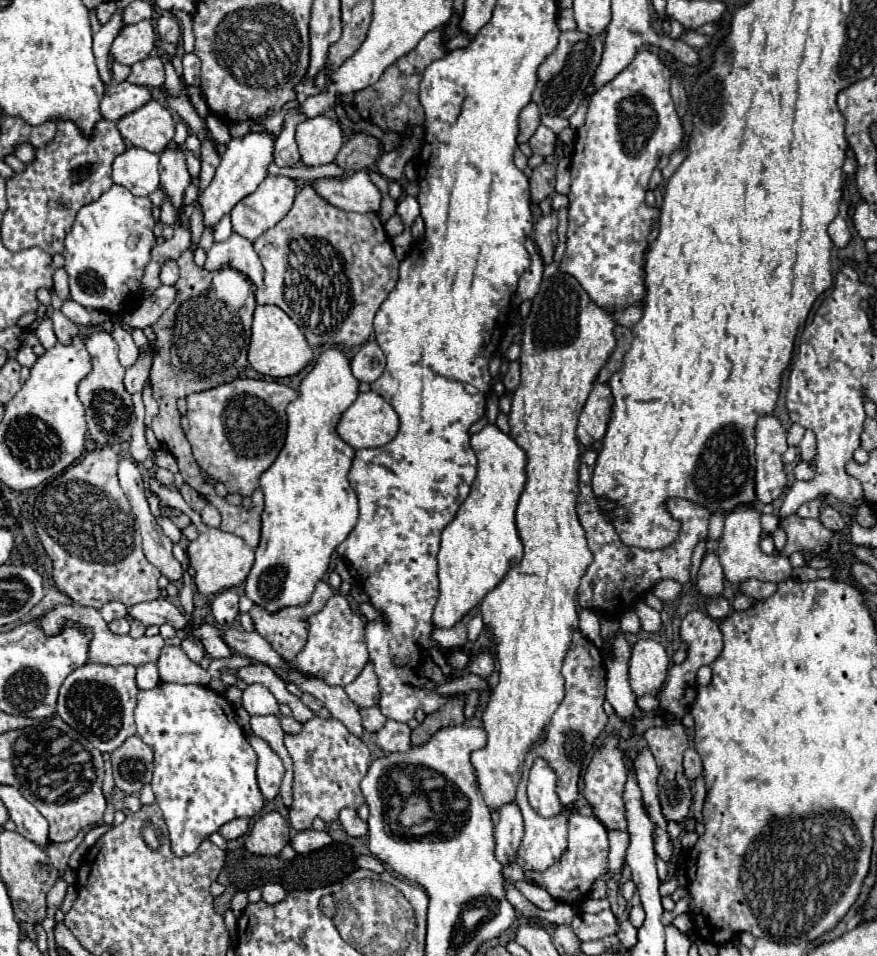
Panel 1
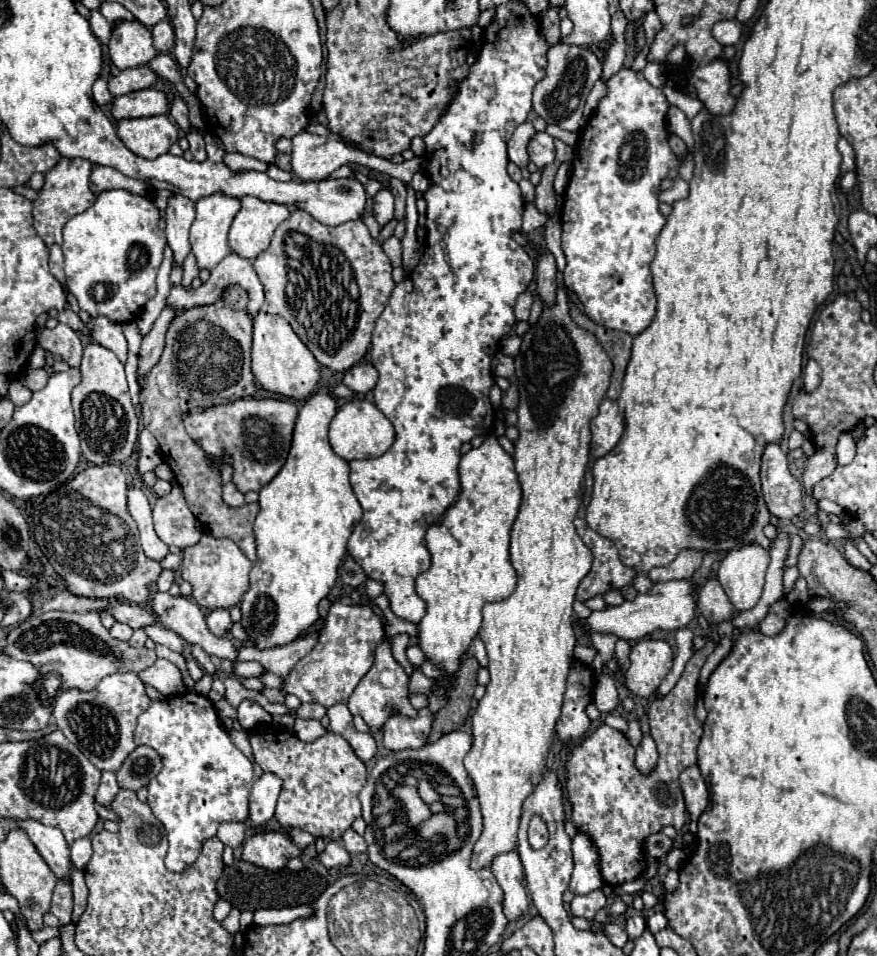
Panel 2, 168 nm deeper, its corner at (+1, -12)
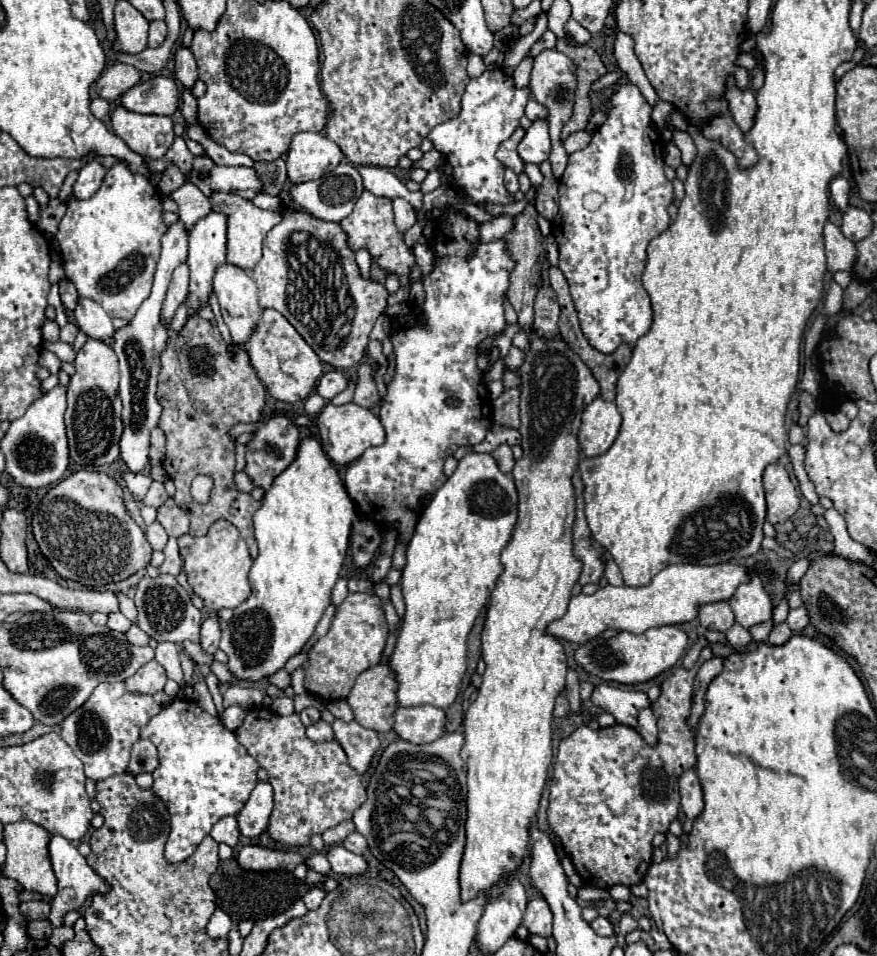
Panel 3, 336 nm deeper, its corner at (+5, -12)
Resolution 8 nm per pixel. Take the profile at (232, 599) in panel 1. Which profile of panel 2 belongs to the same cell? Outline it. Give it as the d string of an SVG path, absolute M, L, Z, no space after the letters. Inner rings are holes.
M214 609L214 611L210 611L210 615L206 617L206 623L208 623L210 633L216 635L216 637L226 637L230 627L232 627L228 609Z

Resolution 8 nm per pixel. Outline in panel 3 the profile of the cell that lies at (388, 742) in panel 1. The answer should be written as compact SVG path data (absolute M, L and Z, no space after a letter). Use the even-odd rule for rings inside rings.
M434 705L418 707L396 707L394 711L394 733L414 745L432 743L444 735L446 715Z

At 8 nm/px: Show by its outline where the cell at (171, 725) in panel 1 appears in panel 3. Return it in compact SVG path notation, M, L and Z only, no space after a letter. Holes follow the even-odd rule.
M174 699L172 703L164 705L158 715L154 715L142 729L140 739L148 739L158 747L160 765L152 773L154 785L152 793L164 801L170 813L170 835L166 841L164 857L168 863L182 863L186 861L202 839L210 833L214 823L226 815L238 815L244 803L248 801L254 785L256 785L256 771L258 763L248 755L248 751L236 741L234 733L226 731L218 717L208 715L194 699Z

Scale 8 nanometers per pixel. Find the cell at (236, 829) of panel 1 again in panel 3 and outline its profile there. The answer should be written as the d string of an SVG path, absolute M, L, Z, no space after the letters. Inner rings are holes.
M222 817L210 831L210 837L218 843L226 843L230 847L234 847L238 843L240 837L240 829L238 829L238 821L236 817Z

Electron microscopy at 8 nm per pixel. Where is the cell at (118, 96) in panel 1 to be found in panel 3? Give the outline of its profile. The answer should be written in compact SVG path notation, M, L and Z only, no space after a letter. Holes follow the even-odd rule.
M152 77L134 85L120 99L120 105L134 113L172 115L180 103L180 89L168 77Z

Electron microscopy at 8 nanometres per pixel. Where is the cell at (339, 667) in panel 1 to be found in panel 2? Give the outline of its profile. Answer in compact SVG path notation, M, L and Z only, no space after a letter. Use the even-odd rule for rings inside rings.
M334 603L328 611L318 645L304 659L300 659L290 675L284 679L284 691L296 695L302 703L318 703L324 707L332 707L334 703L346 703L354 687L372 667L374 649L382 639L384 621L380 615L376 615L372 603Z

